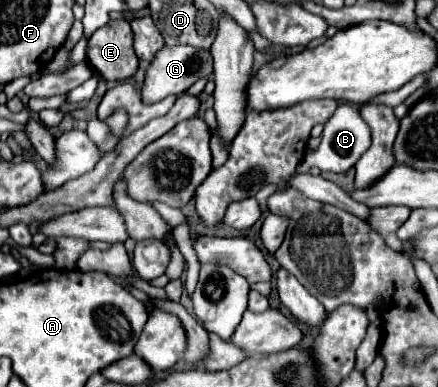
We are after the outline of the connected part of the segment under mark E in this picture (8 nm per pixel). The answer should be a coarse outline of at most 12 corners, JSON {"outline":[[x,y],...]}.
{"outline":[[127,20],[93,32],[89,64],[105,80],[137,72]]}

